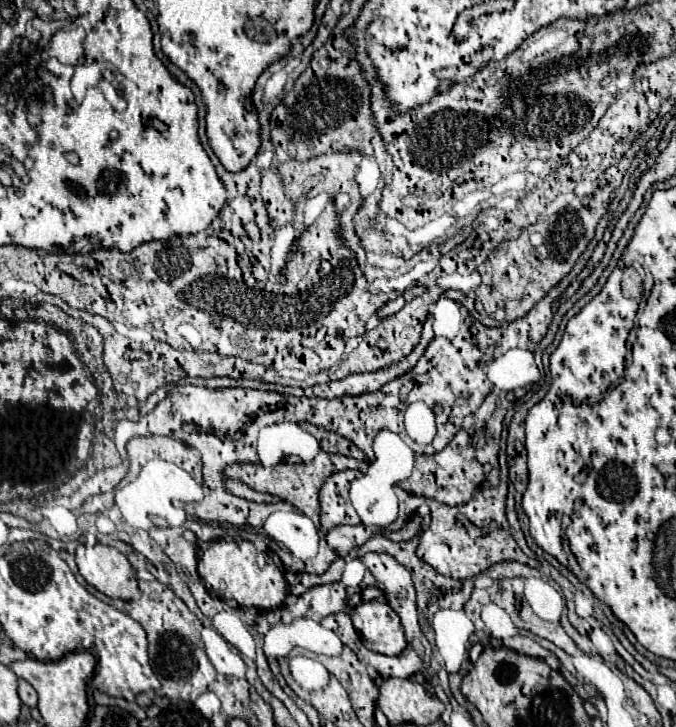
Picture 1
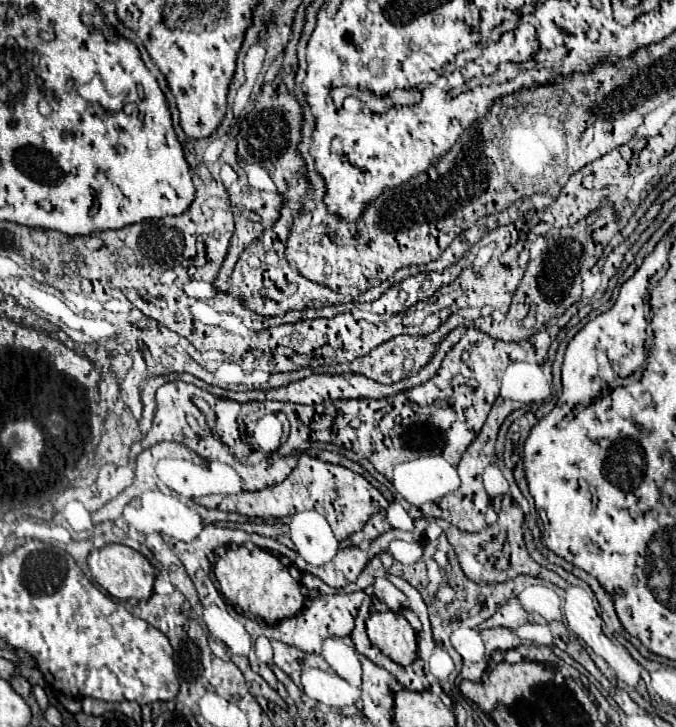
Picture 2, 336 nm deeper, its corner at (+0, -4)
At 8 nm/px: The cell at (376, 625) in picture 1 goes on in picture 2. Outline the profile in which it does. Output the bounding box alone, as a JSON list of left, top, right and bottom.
[367,610,417,666]

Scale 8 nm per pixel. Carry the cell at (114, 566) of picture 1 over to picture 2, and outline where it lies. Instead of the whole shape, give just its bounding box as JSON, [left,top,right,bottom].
[87,544,155,600]

